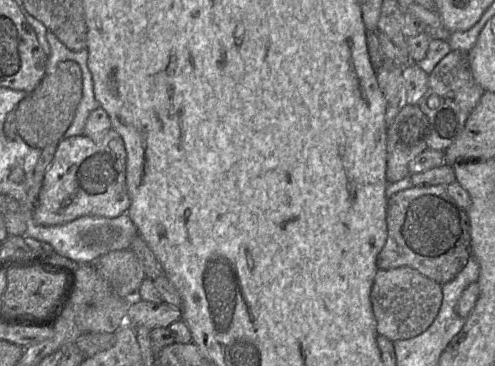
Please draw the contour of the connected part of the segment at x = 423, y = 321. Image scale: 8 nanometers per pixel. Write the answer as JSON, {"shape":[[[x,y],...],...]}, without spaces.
{"shape":[[[411,267],[379,269],[370,299],[378,334],[393,342],[406,340],[426,331],[435,320],[442,304],[442,285]]]}

